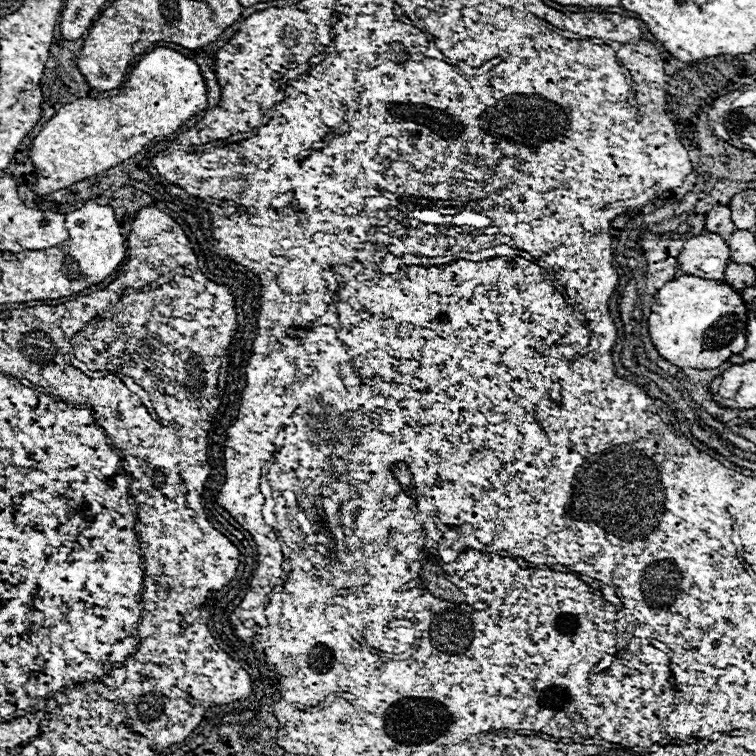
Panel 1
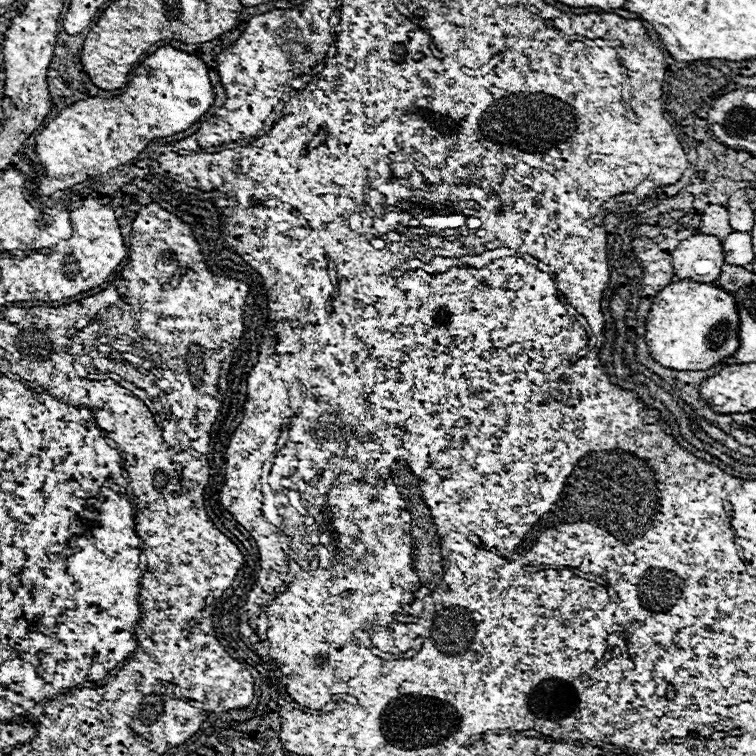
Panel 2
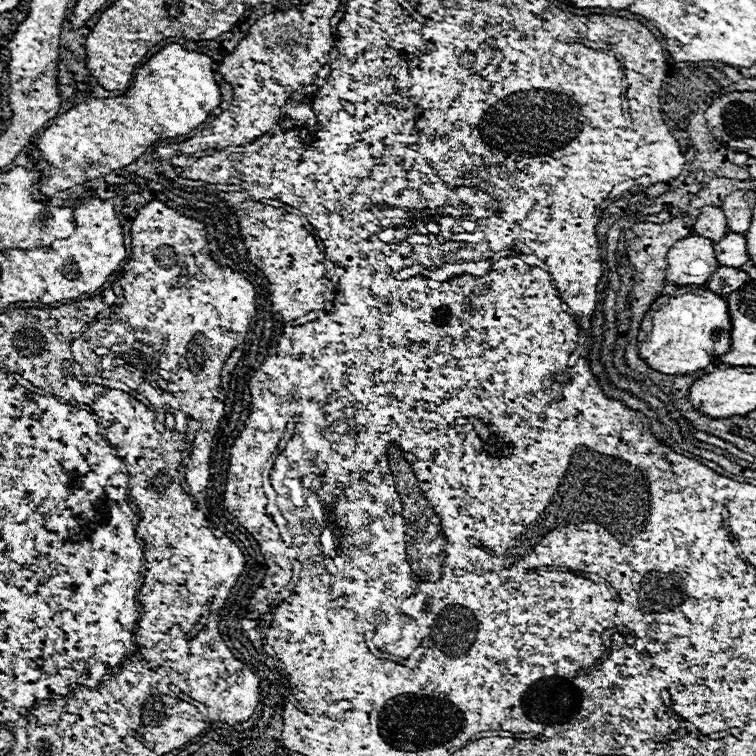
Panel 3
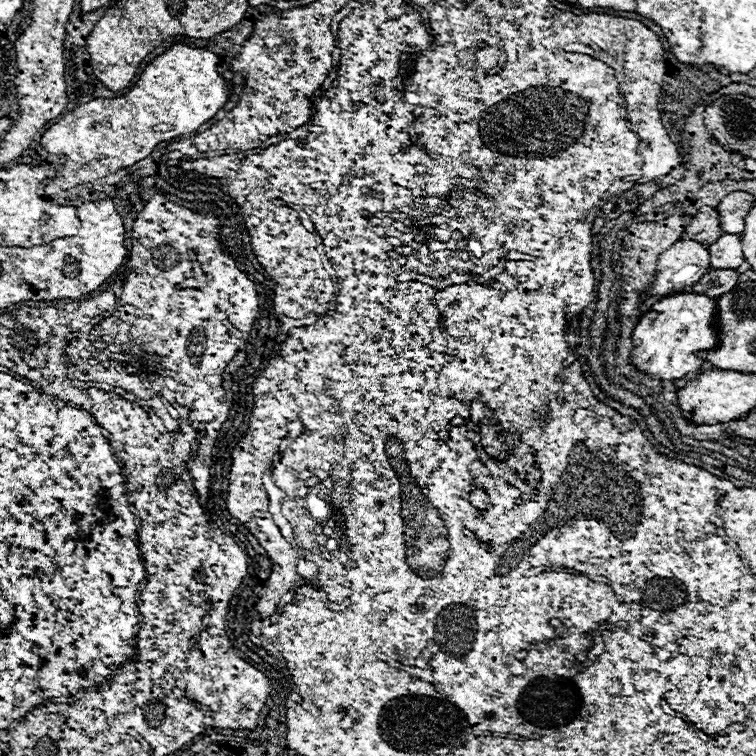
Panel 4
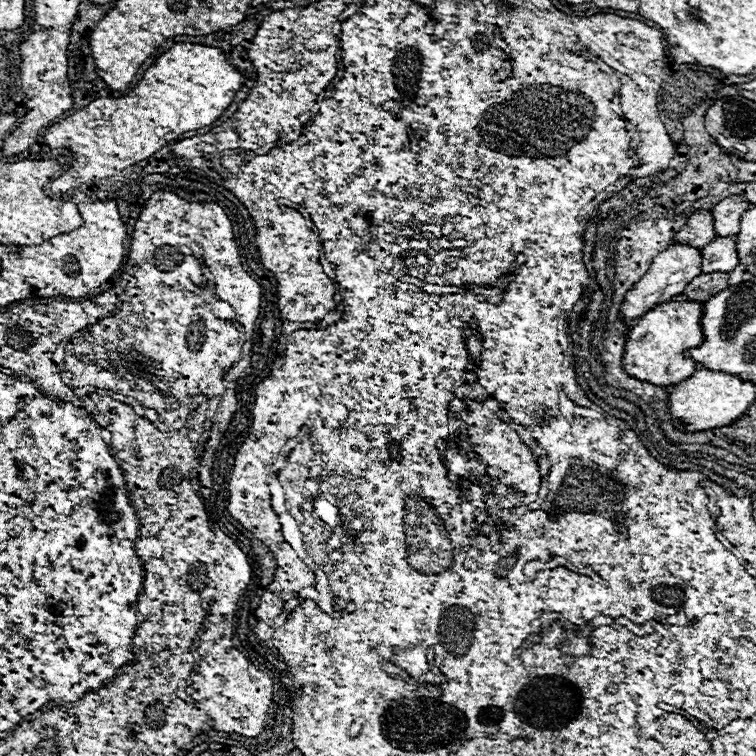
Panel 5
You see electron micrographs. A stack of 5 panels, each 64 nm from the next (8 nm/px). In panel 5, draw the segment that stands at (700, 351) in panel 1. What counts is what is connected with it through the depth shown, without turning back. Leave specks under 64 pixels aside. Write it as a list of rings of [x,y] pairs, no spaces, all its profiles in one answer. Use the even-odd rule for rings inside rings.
[[[668,300],[646,312],[628,332],[624,370],[630,376],[656,386],[678,384],[692,376],[692,372],[696,372],[696,360],[688,360],[684,352],[698,348],[704,342],[702,312],[704,302],[698,300]]]

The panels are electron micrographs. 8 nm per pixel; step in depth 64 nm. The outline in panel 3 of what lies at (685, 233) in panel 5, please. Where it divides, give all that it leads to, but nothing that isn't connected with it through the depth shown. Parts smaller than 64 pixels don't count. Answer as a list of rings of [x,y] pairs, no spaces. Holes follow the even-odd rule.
[[[704,206],[696,224],[692,226],[692,232],[720,242],[730,232],[726,226],[726,216],[724,216],[722,208],[720,206]]]

